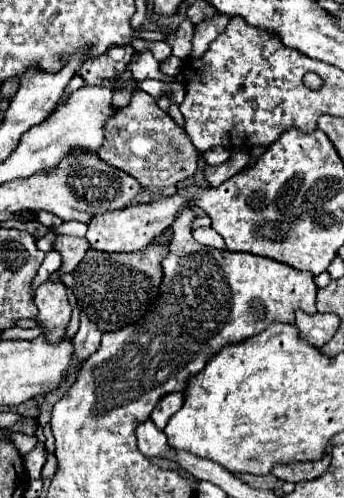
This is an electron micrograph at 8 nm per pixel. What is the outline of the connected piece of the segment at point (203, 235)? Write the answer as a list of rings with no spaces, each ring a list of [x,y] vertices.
[[[209,226],[209,228],[197,228],[197,230],[193,230],[193,238],[195,238],[197,242],[205,244],[205,246],[213,246],[213,248],[225,250],[223,238],[221,238],[217,232],[213,232],[211,226]]]

